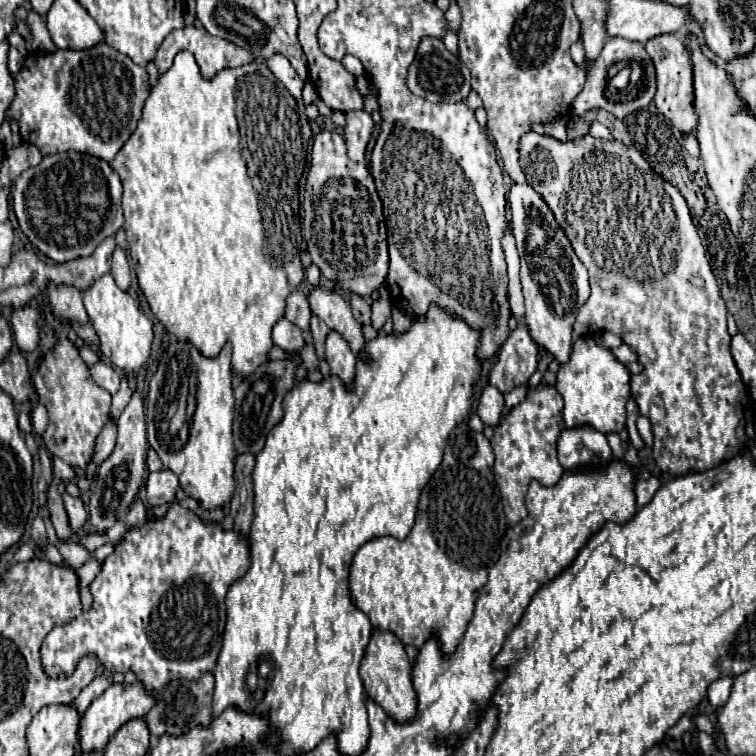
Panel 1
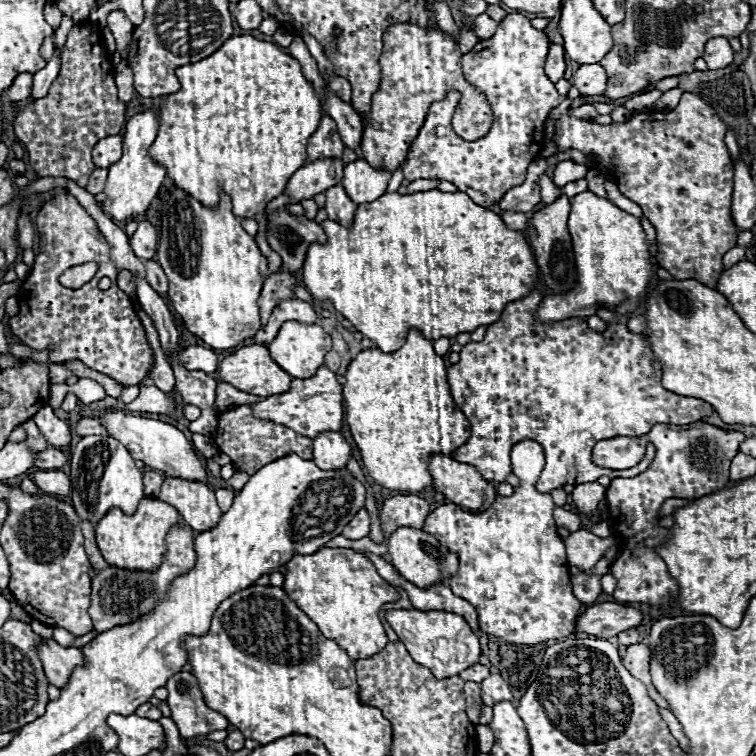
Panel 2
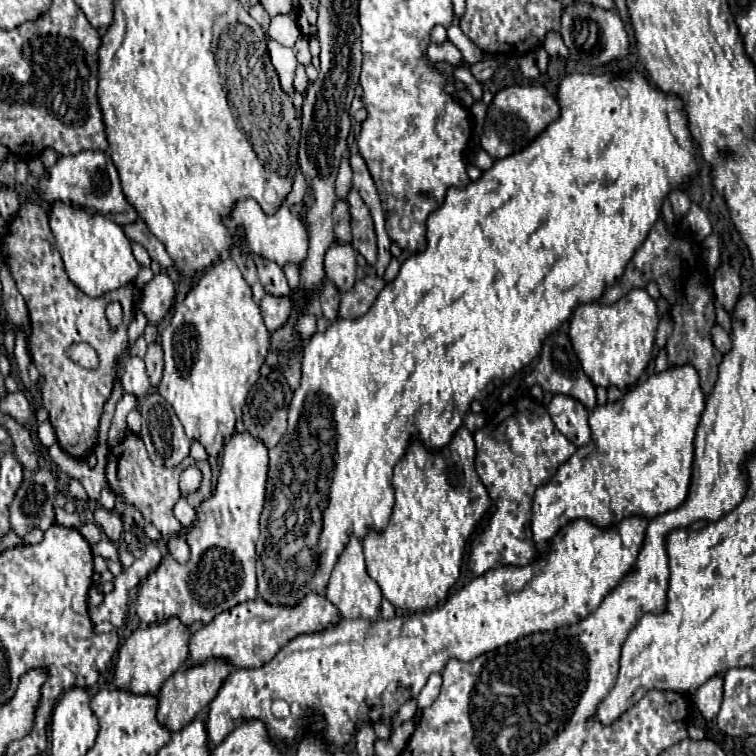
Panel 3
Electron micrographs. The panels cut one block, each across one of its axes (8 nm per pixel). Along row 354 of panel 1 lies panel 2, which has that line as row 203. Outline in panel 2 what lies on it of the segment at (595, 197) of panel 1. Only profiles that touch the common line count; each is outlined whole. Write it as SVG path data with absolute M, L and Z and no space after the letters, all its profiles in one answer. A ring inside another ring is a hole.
M684 92L682 98L680 98L680 104L668 112L640 112L640 114L634 114L628 122L622 122L622 124L608 124L608 126L602 126L602 124L596 124L596 122L590 122L590 120L580 120L580 118L574 118L572 114L572 108L568 108L558 120L556 120L556 138L554 140L570 140L570 148L574 150L580 150L584 154L592 154L598 158L598 168L602 168L604 172L610 170L612 172L612 178L614 182L618 184L620 192L630 198L632 202L636 202L644 216L652 222L652 226L656 228L656 236L658 236L658 254L656 254L656 260L662 268L666 268L676 280L686 280L686 278L696 278L698 282L710 286L710 288L716 288L718 284L718 278L720 278L720 272L722 272L722 258L724 254L736 246L736 240L738 240L738 234L740 234L740 228L734 224L732 220L732 180L734 180L734 162L728 154L728 148L724 144L724 134L726 134L726 124L720 120L720 116L716 114L716 110L712 106L708 106L698 94L692 94L692 92Z

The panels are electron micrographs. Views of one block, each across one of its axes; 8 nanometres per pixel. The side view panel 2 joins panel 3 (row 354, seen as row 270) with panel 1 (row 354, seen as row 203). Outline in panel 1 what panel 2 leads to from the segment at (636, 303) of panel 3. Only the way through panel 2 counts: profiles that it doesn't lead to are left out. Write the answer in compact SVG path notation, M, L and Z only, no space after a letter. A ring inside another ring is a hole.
M592 338L574 342L570 360L556 374L556 390L564 398L564 426L590 426L602 434L620 432L626 426L626 400L630 398L630 374L610 350L598 346Z

